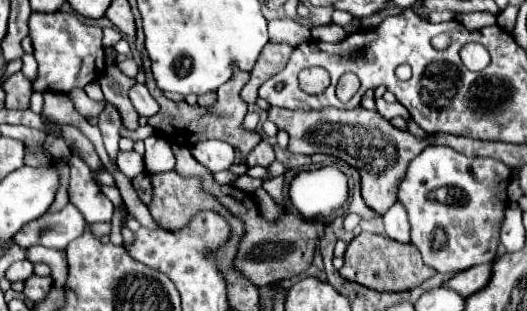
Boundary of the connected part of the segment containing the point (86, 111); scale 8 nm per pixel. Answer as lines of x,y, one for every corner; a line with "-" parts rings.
73,89
73,91
68,93
68,97
73,102
76,110
83,117
87,117
87,119
97,117
103,111
103,107
105,107
105,101
93,101
93,99
89,99
83,89

